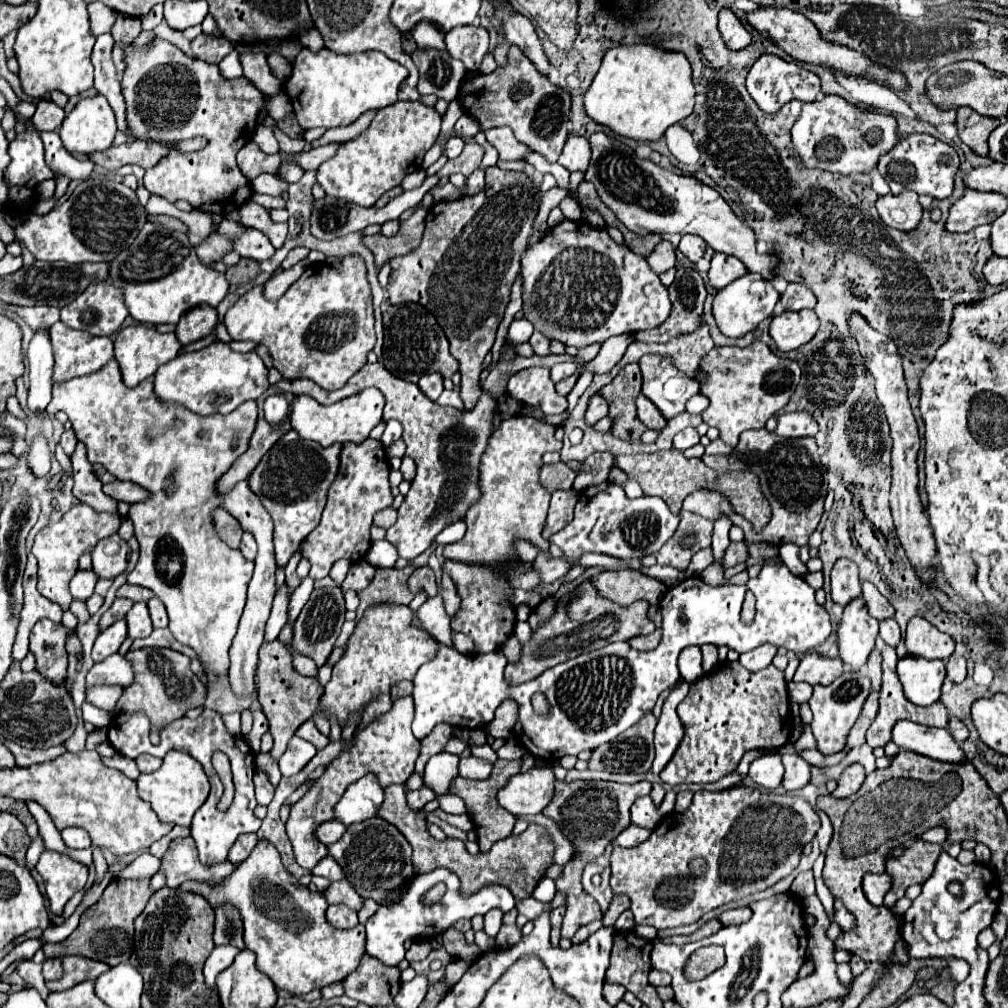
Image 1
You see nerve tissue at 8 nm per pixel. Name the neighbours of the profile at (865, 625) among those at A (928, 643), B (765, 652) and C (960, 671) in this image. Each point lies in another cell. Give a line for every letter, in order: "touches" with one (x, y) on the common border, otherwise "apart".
A: apart
B: apart
C: apart

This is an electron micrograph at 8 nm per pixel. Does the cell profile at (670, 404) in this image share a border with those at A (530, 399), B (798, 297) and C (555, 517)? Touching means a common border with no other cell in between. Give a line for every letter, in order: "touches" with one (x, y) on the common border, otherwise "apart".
A: apart
B: apart
C: apart

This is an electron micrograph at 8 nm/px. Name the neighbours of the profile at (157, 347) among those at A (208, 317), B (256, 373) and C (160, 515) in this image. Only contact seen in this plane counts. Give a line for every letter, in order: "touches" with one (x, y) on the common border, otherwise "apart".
A: touches (178, 340)
B: touches (165, 363)
C: touches (122, 378)

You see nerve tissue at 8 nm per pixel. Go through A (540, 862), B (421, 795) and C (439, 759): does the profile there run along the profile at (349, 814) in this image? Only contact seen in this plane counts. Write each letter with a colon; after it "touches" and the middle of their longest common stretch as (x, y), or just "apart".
A: touches (382, 802)
B: apart
C: apart

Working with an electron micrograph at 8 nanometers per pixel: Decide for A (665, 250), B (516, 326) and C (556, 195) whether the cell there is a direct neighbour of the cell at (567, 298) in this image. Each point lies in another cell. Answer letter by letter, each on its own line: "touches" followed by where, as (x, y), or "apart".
A: touches (650, 267)
B: touches (530, 322)
C: touches (535, 241)

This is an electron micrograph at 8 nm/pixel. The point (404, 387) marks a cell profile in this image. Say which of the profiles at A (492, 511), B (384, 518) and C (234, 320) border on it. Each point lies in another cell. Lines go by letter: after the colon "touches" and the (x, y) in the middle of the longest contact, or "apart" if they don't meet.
A: touches (477, 475)
B: touches (395, 519)
C: touches (323, 387)

